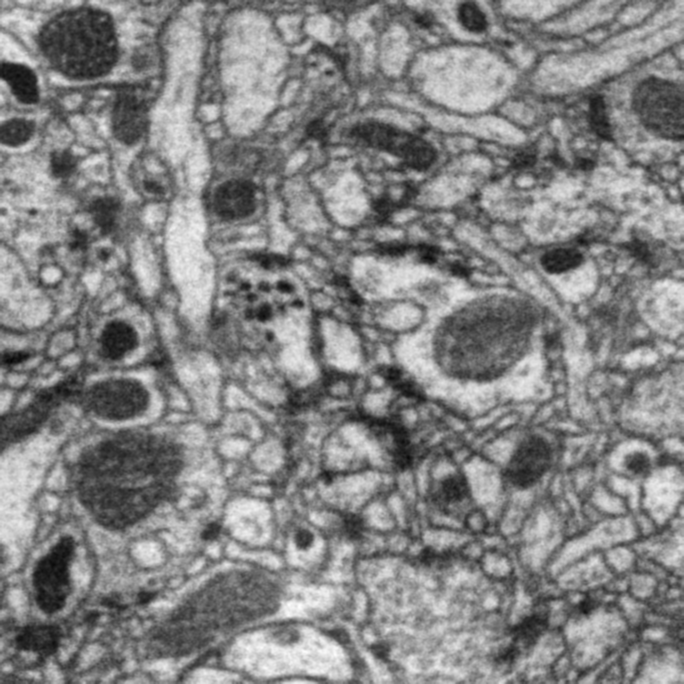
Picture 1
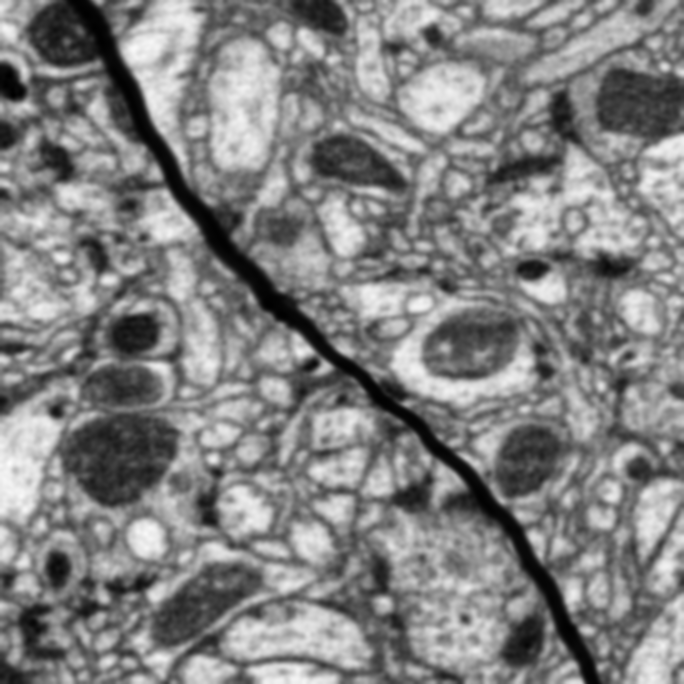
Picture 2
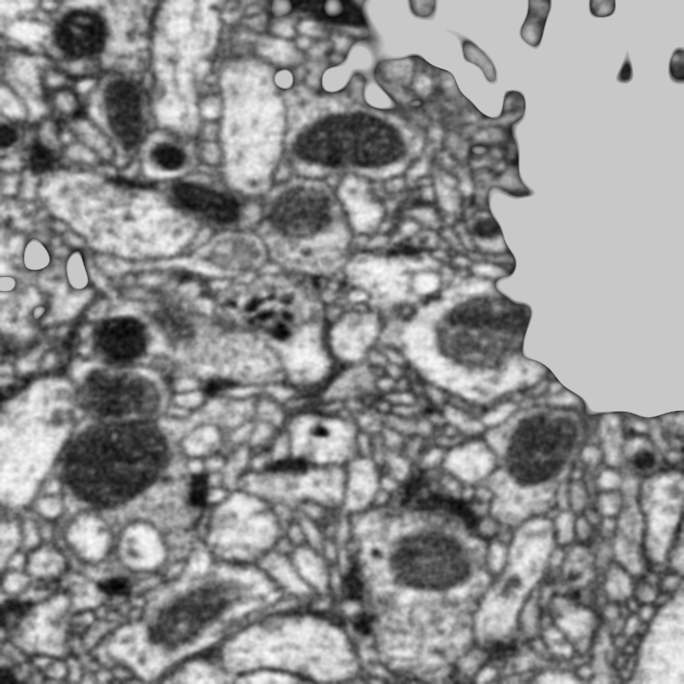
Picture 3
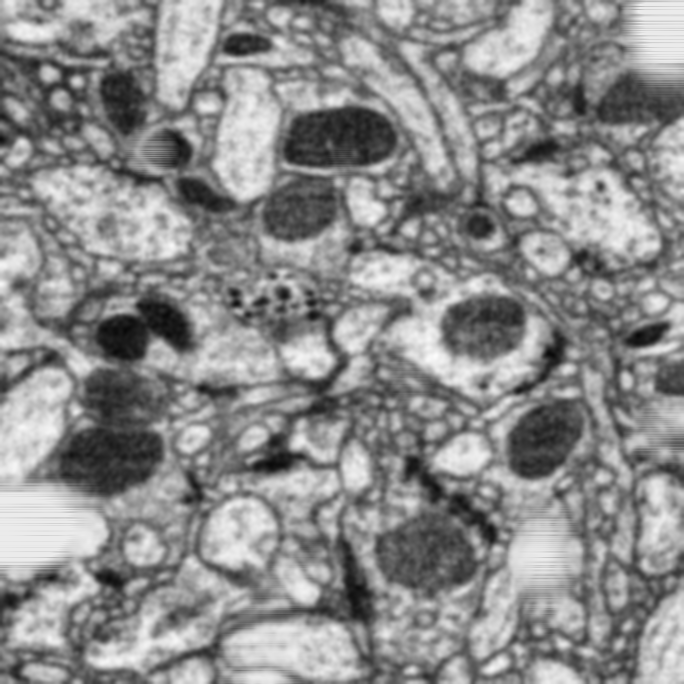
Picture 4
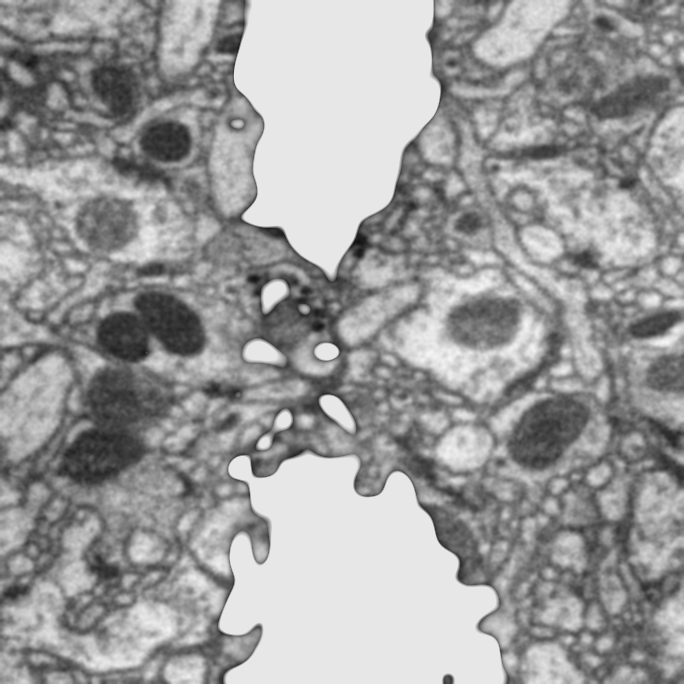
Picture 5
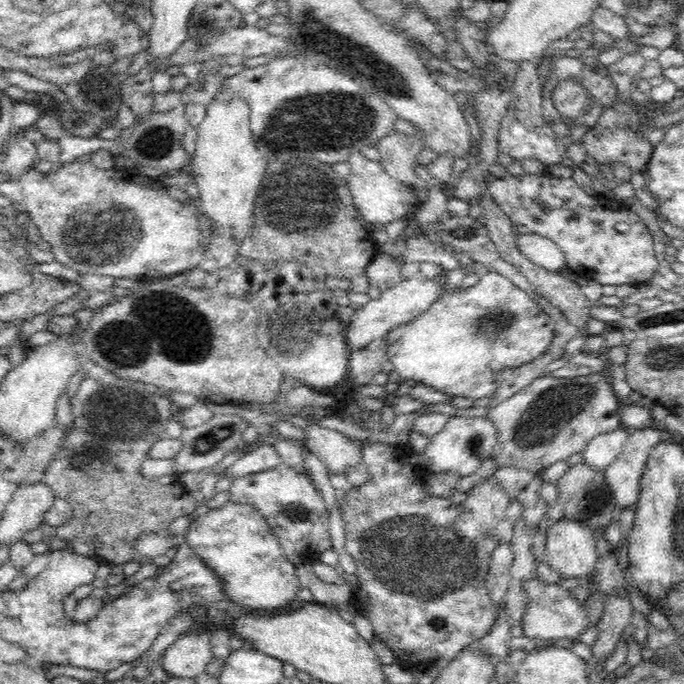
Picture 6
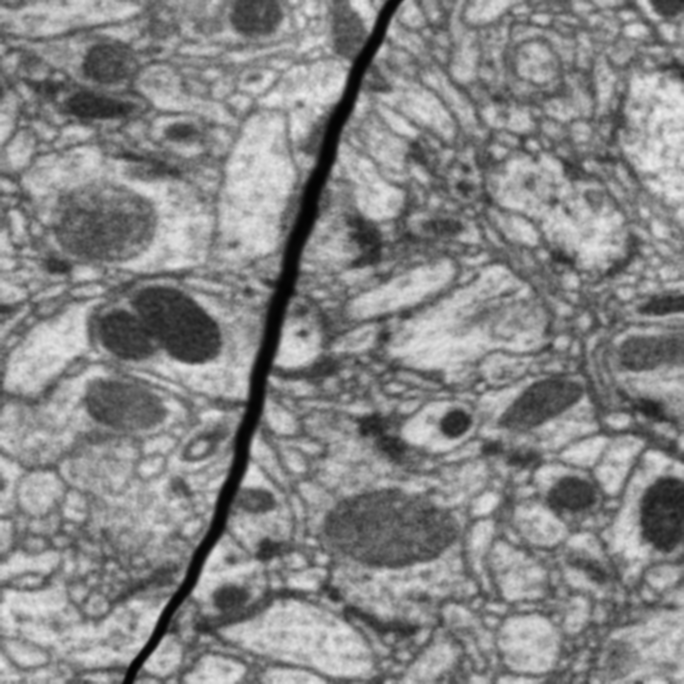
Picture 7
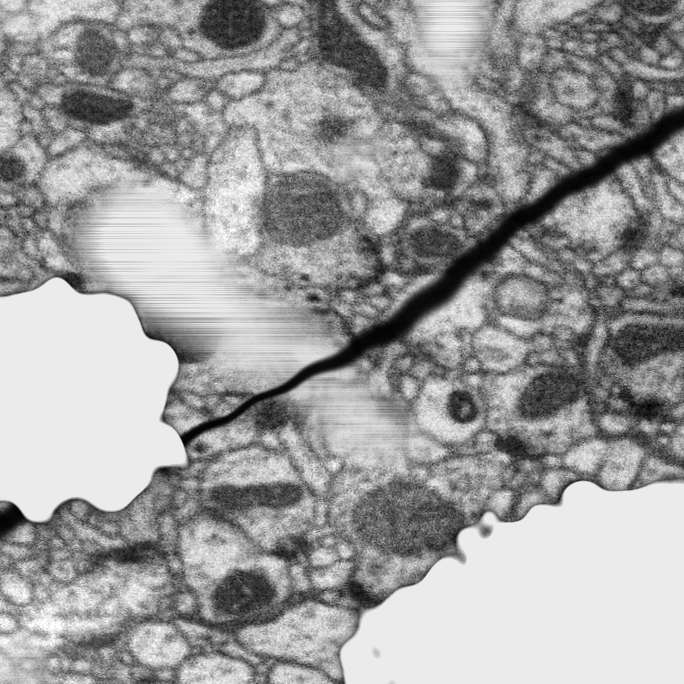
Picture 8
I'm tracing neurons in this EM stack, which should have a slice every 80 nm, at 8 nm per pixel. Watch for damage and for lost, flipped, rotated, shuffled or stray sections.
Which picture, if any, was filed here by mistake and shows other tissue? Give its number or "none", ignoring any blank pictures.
none

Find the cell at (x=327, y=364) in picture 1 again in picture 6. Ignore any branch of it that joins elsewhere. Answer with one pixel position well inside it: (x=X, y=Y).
(x=399, y=307)

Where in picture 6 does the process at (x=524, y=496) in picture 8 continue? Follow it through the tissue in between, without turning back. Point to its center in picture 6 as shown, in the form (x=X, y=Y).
(x=571, y=551)

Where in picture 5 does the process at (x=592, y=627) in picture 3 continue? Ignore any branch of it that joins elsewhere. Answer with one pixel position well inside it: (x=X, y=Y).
(x=557, y=606)

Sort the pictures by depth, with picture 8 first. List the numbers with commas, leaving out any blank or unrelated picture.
8, 7, 6, 5, 4, 3, 2, 1

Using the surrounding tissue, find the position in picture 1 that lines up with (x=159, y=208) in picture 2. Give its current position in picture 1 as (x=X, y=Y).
(x=131, y=210)

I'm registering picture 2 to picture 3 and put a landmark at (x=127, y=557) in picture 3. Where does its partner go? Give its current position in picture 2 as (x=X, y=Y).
(x=133, y=548)

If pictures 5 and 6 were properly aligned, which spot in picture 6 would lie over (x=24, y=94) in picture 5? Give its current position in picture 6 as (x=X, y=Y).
(x=20, y=113)

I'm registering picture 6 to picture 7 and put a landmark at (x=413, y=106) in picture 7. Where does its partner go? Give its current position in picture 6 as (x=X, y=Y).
(x=433, y=111)

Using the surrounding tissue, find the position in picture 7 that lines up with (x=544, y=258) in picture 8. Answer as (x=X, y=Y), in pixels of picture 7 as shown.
(x=549, y=280)

